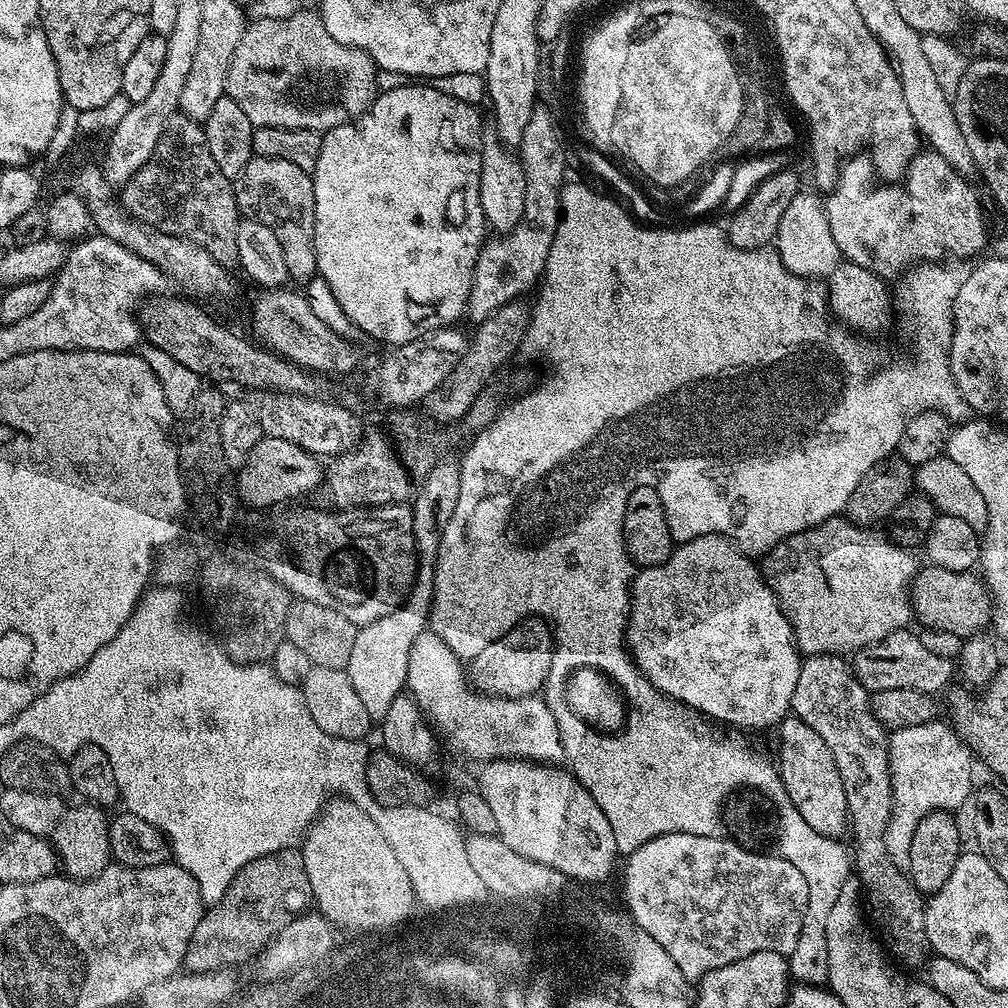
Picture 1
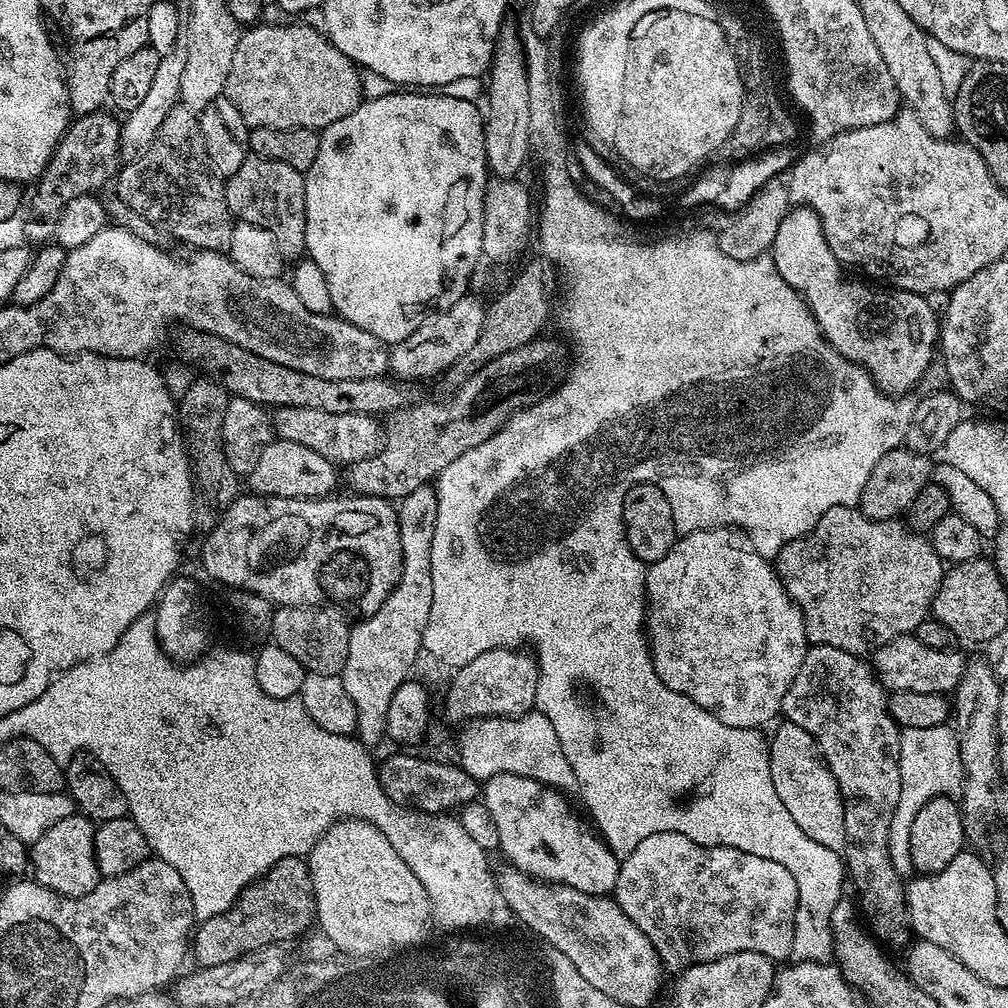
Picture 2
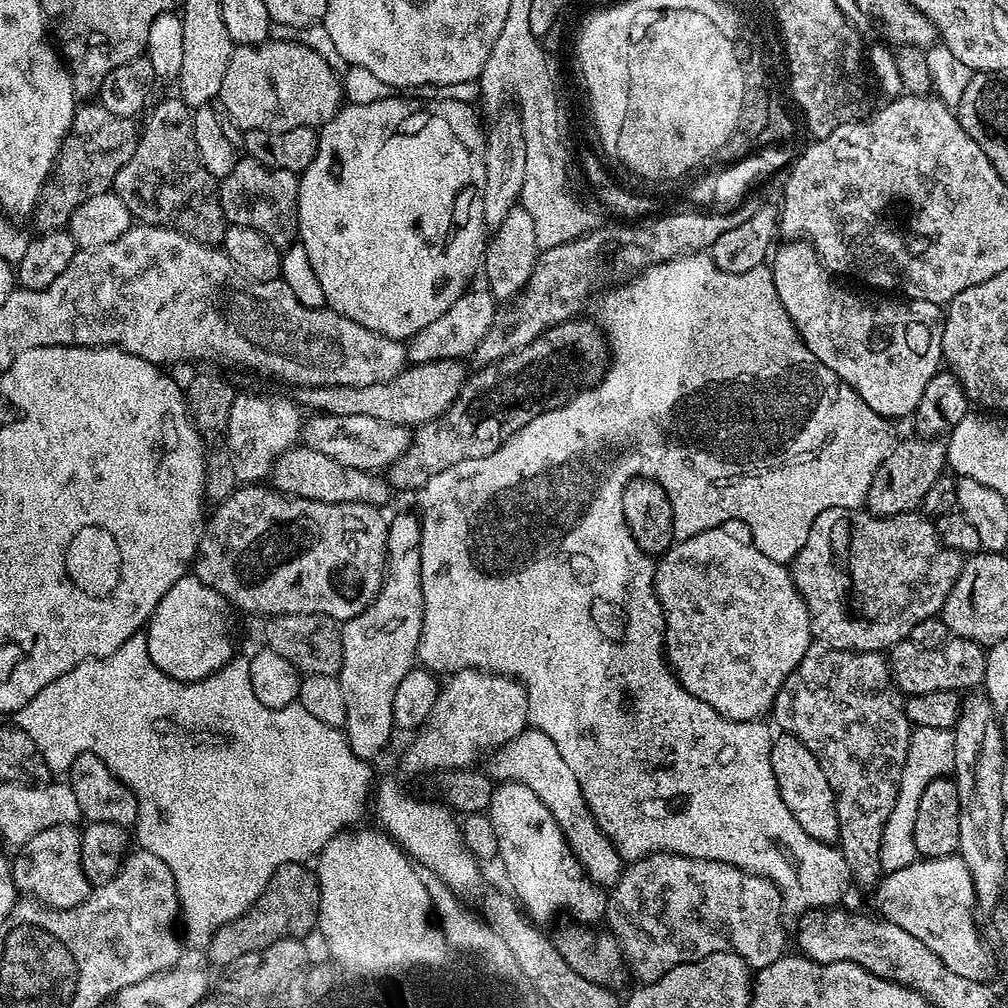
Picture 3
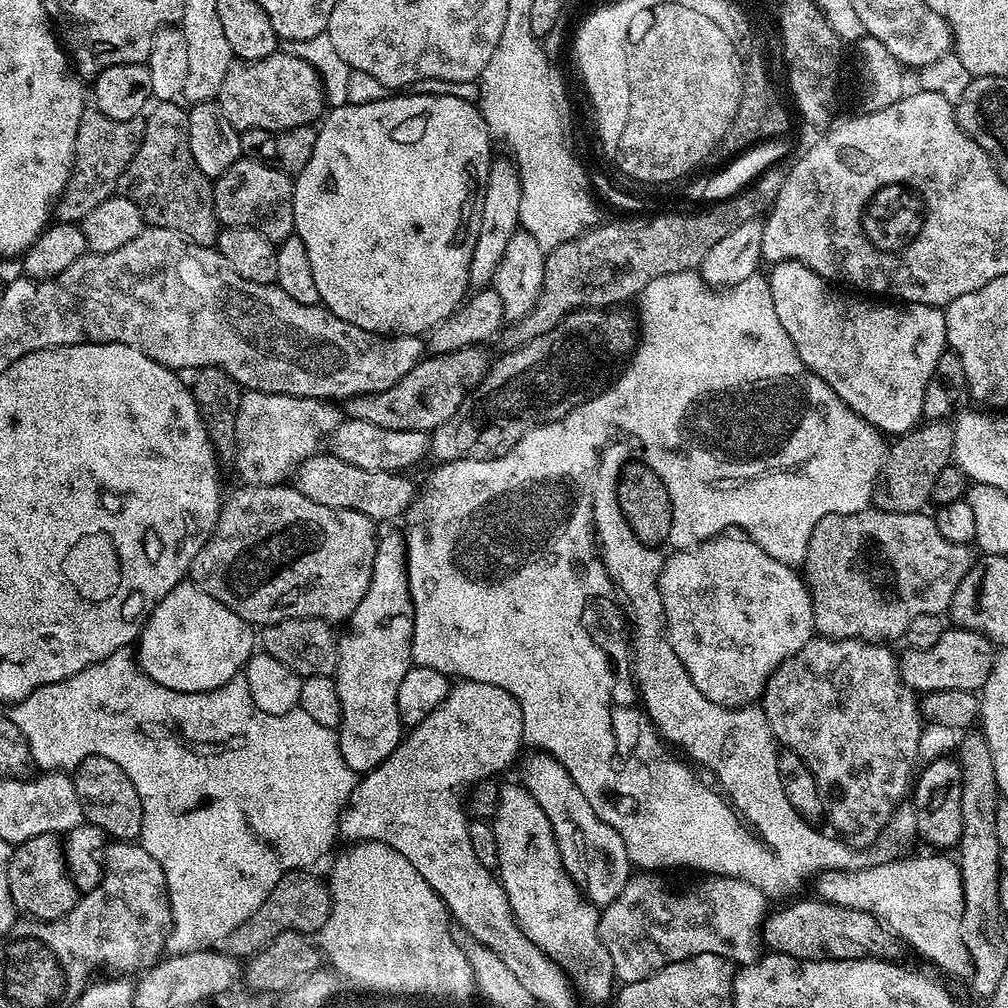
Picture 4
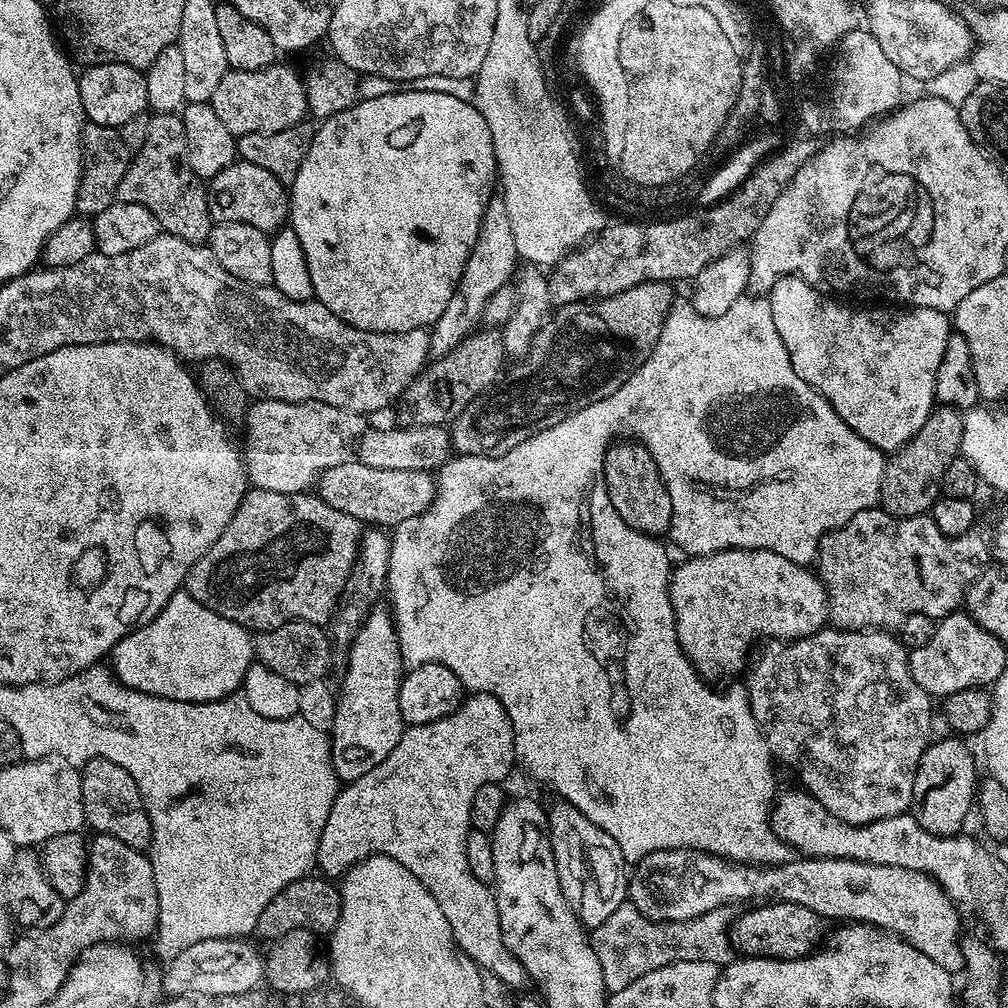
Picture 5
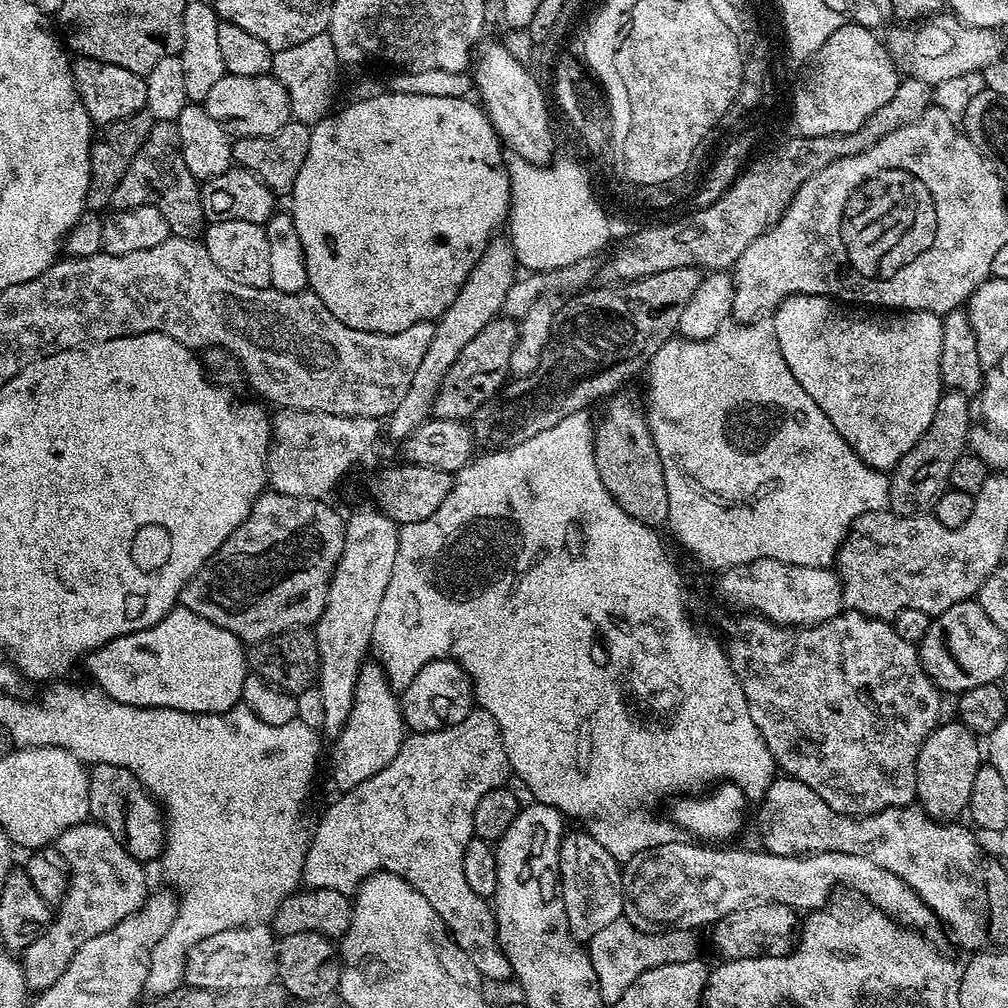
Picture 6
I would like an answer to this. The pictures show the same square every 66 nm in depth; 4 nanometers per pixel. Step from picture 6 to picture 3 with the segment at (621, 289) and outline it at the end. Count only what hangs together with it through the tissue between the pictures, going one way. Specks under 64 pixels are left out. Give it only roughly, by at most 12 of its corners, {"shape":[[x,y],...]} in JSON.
{"shape":[[573,318],[477,367],[386,469],[412,492],[608,372]]}

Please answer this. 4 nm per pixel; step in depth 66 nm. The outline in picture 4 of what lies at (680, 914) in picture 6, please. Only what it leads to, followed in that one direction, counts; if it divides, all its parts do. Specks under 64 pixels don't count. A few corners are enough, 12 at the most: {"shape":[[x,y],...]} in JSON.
{"shape":[[908,854],[825,872],[815,895],[877,916],[952,976],[960,933],[960,866]]}

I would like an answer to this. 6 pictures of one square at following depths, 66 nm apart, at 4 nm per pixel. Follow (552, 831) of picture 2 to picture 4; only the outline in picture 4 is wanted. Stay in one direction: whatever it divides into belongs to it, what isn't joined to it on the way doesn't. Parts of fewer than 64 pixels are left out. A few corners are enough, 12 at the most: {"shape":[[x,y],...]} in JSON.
{"shape":[[527,788],[490,823],[524,936],[584,996],[614,992],[600,912]]}

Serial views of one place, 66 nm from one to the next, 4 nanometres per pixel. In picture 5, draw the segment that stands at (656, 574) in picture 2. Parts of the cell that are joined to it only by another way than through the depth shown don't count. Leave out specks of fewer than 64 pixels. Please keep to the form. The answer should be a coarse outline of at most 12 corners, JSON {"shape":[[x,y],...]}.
{"shape":[[761,548],[671,569],[678,642],[701,677],[743,673],[759,636],[819,632],[811,567]]}

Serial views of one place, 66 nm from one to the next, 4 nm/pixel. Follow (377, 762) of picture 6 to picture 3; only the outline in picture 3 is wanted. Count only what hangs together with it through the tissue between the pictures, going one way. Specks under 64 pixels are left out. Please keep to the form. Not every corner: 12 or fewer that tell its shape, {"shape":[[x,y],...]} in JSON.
{"shape":[[420,518],[388,521],[380,593],[340,628],[343,733],[369,762],[422,634]]}

